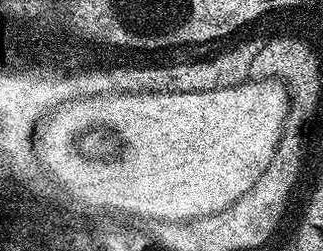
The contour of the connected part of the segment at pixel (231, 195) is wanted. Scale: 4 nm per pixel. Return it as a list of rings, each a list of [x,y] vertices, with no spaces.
[[[273,78],[243,82],[239,86],[223,87],[213,92],[138,90],[135,94],[124,92],[88,93],[86,97],[72,97],[70,100],[60,101],[40,121],[34,135],[35,157],[40,158],[42,162],[47,162],[47,166],[51,166],[51,170],[55,170],[55,174],[59,174],[59,178],[63,178],[63,186],[67,186],[67,190],[75,190],[75,194],[79,194],[79,198],[83,198],[87,202],[99,202],[99,206],[115,206],[119,210],[139,210],[139,214],[155,214],[155,218],[173,218],[176,222],[192,222],[195,218],[216,214],[229,208],[241,196],[245,196],[245,192],[249,192],[249,188],[253,188],[253,184],[257,184],[257,176],[261,176],[261,172],[265,172],[265,168],[269,168],[269,160],[273,160],[273,152],[279,147],[279,141],[283,135],[283,123],[287,120],[289,109],[287,87]]]

